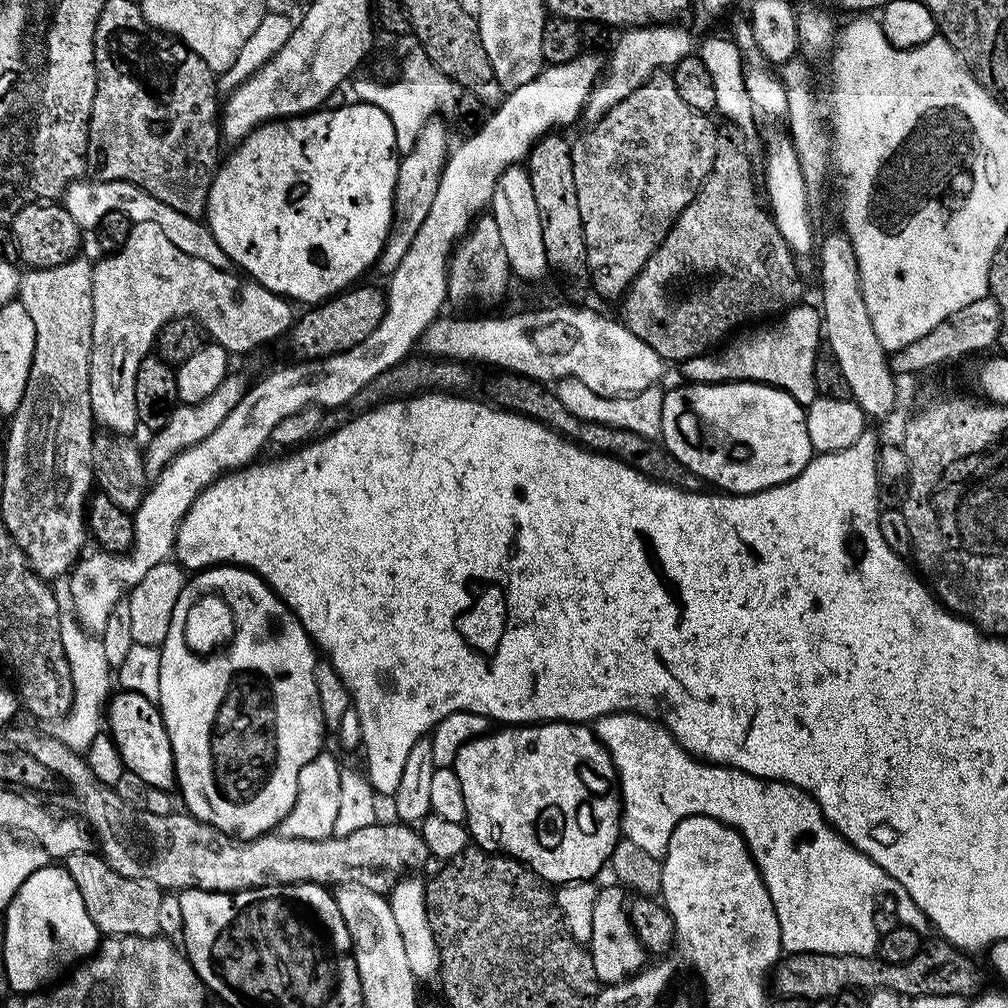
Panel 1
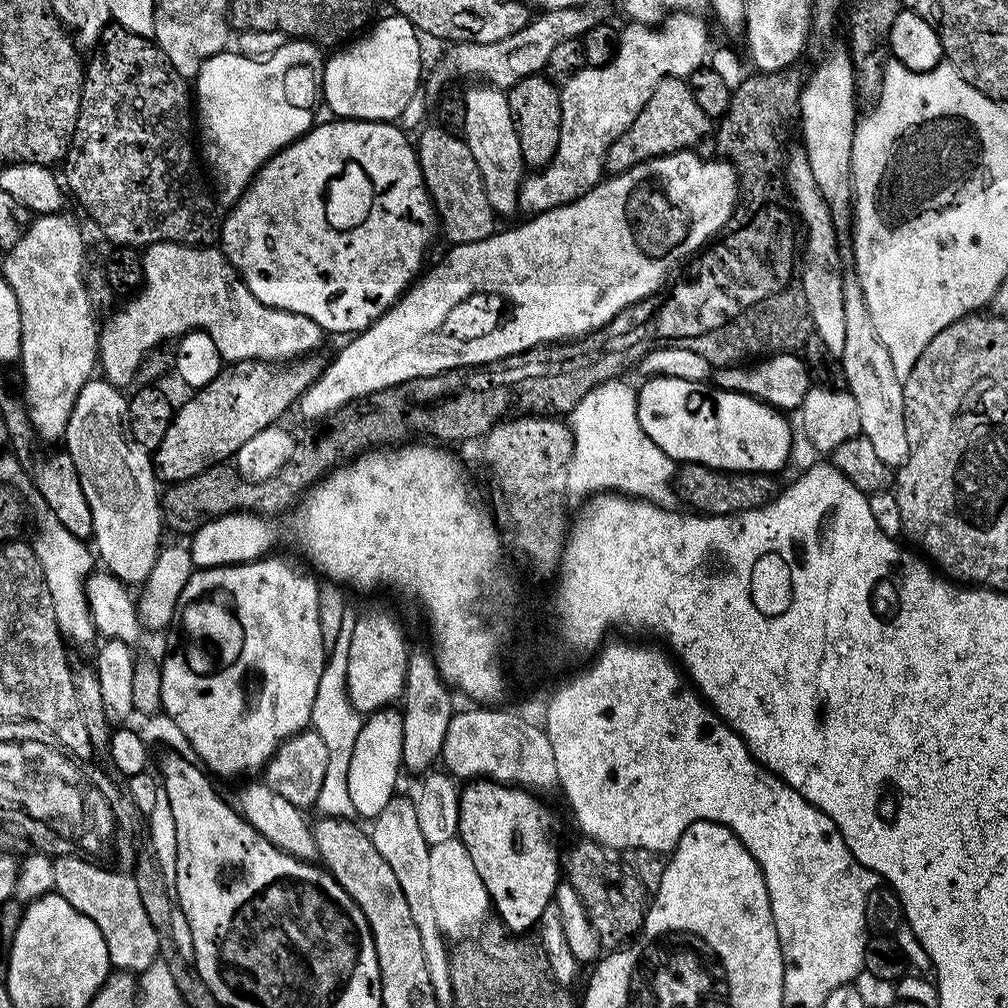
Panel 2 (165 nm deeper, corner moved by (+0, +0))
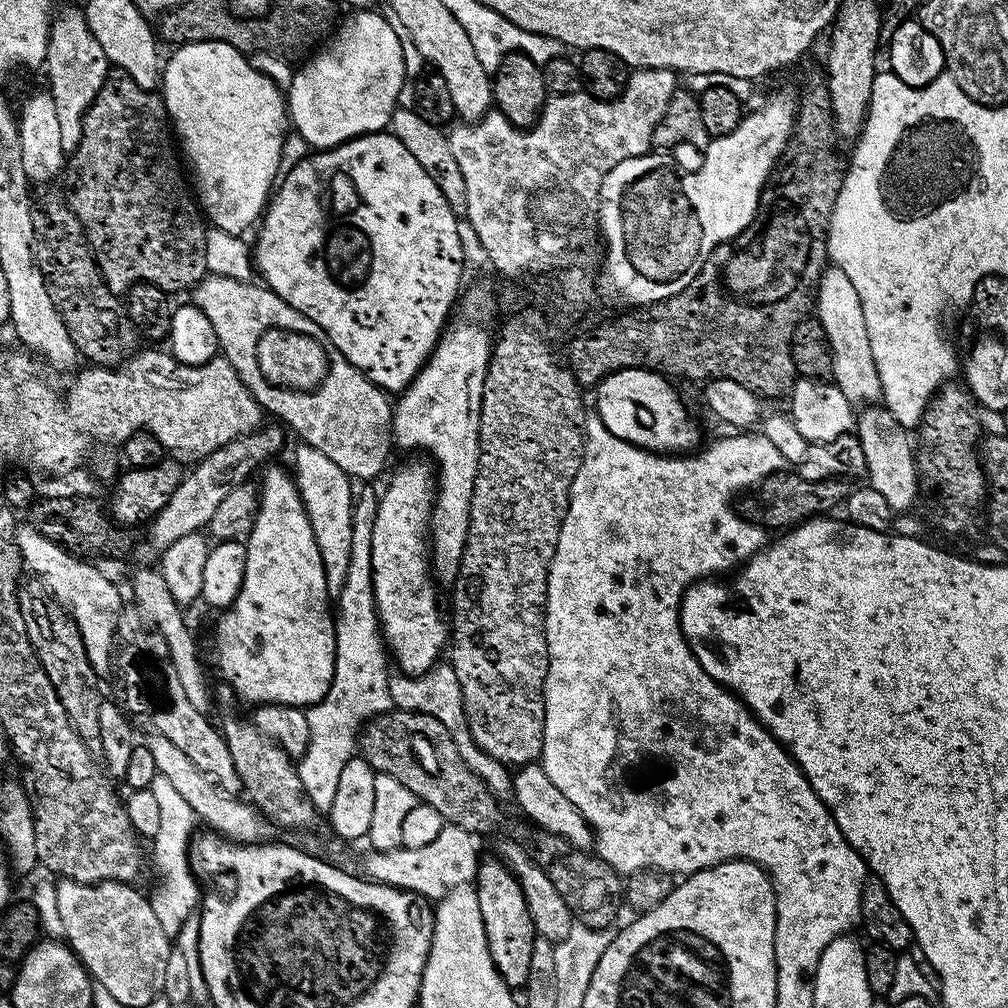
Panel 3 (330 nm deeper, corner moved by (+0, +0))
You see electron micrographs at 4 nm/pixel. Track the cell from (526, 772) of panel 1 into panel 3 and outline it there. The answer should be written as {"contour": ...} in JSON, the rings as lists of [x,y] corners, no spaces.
{"contour":[[[491,859],[479,861],[474,881],[478,907],[482,910],[482,926],[486,928],[490,958],[498,974],[509,988],[520,990],[530,978],[530,954],[534,954],[537,934],[530,918],[530,910],[526,910],[526,902],[516,875],[503,860]]]}

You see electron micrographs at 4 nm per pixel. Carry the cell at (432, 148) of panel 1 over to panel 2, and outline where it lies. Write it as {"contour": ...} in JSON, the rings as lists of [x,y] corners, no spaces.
{"contour":[[[582,4],[579,8],[564,7],[553,8],[543,11],[539,16],[531,19],[529,25],[520,32],[508,36],[498,42],[490,44],[474,42],[451,43],[449,48],[433,66],[427,69],[423,79],[423,87],[429,90],[433,96],[439,95],[444,89],[448,80],[458,76],[480,76],[486,78],[487,83],[501,90],[512,88],[524,77],[541,73],[548,64],[551,51],[559,42],[575,40],[583,37],[594,26],[605,19],[606,10],[596,4],[593,7]]]}

